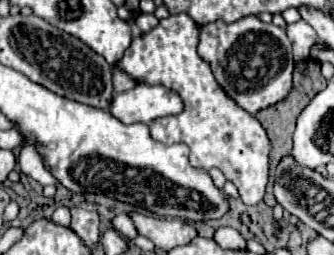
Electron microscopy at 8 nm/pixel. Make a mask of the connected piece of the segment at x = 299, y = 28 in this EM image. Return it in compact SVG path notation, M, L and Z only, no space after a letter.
M298 21L298 23L288 25L286 33L288 33L288 39L292 41L294 63L300 65L302 61L308 59L308 49L316 41L316 33L314 33L314 29L306 21Z

